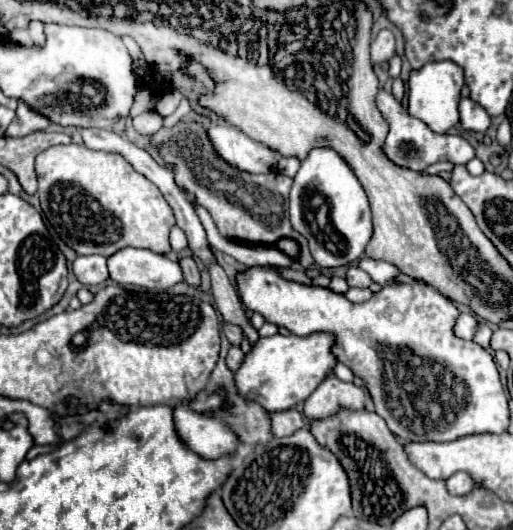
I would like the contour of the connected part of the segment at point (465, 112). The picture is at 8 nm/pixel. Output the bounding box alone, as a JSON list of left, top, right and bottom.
[458,98,490,132]

